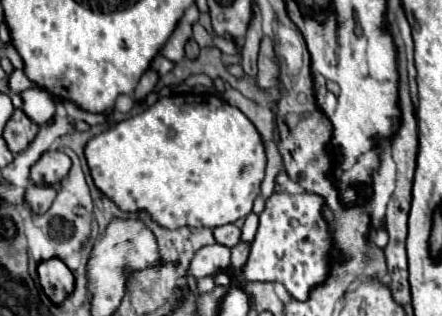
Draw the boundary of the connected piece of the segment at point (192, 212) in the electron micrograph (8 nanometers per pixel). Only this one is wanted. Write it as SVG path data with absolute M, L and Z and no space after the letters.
M193 93L161 97L143 113L123 119L89 139L85 157L97 189L107 199L125 213L147 211L157 225L167 229L235 223L251 213L265 177L265 151L255 125L237 107L217 95L207 95L205 99L197 99Z

